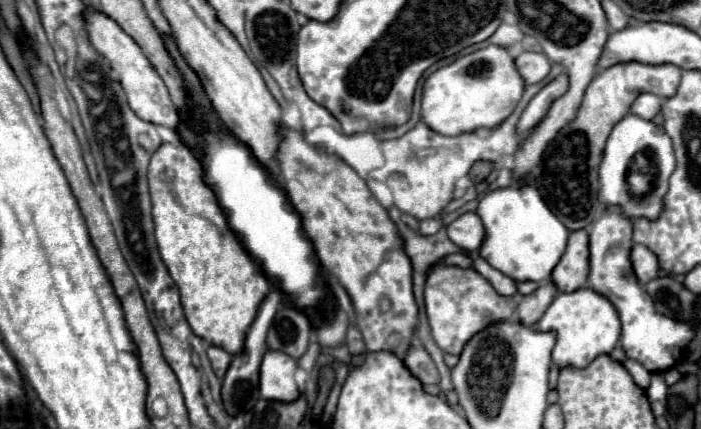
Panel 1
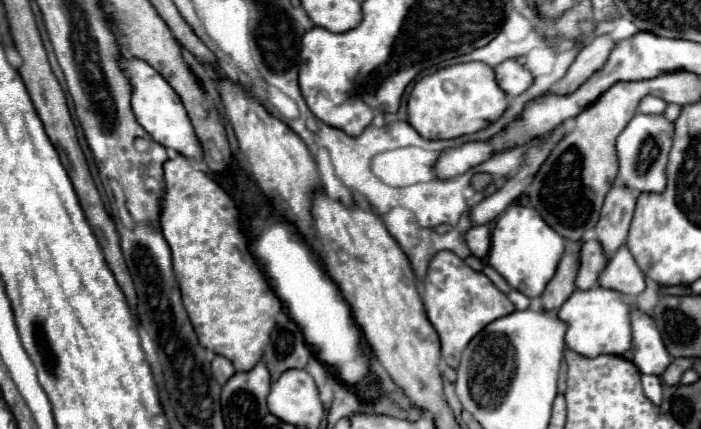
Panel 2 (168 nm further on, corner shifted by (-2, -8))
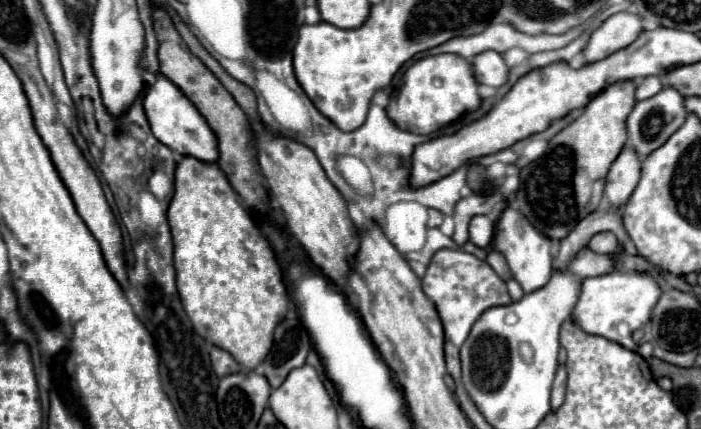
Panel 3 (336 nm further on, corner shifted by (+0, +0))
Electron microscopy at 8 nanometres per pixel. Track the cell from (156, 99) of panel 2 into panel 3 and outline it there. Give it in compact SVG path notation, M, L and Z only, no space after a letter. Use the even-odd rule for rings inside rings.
M157 76L157 82L147 88L143 108L147 114L147 120L151 124L151 130L159 142L169 146L171 150L179 152L181 156L193 156L201 162L217 162L219 148L217 148L217 136L207 124L207 120L201 116L201 112L191 104L191 100L165 76Z

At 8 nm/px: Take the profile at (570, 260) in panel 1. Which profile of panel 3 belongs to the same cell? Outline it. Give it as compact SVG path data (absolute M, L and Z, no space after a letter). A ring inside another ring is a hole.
M599 232L589 240L589 248L597 254L613 254L619 248L619 240L613 232Z

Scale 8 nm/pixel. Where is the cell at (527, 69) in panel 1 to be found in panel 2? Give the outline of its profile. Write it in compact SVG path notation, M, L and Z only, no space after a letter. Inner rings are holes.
M505 60L503 64L495 66L495 76L499 80L499 86L509 96L519 96L533 84L533 74L517 60Z

